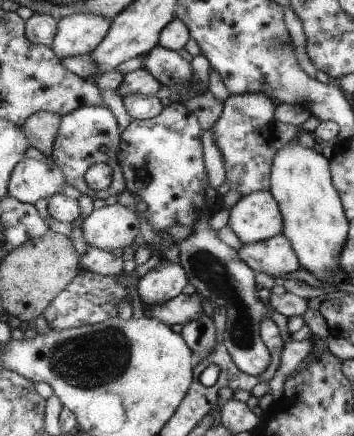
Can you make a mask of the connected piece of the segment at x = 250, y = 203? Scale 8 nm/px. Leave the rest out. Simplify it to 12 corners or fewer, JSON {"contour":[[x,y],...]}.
{"contour":[[271,191],[243,195],[228,225],[243,245],[283,230]]}

